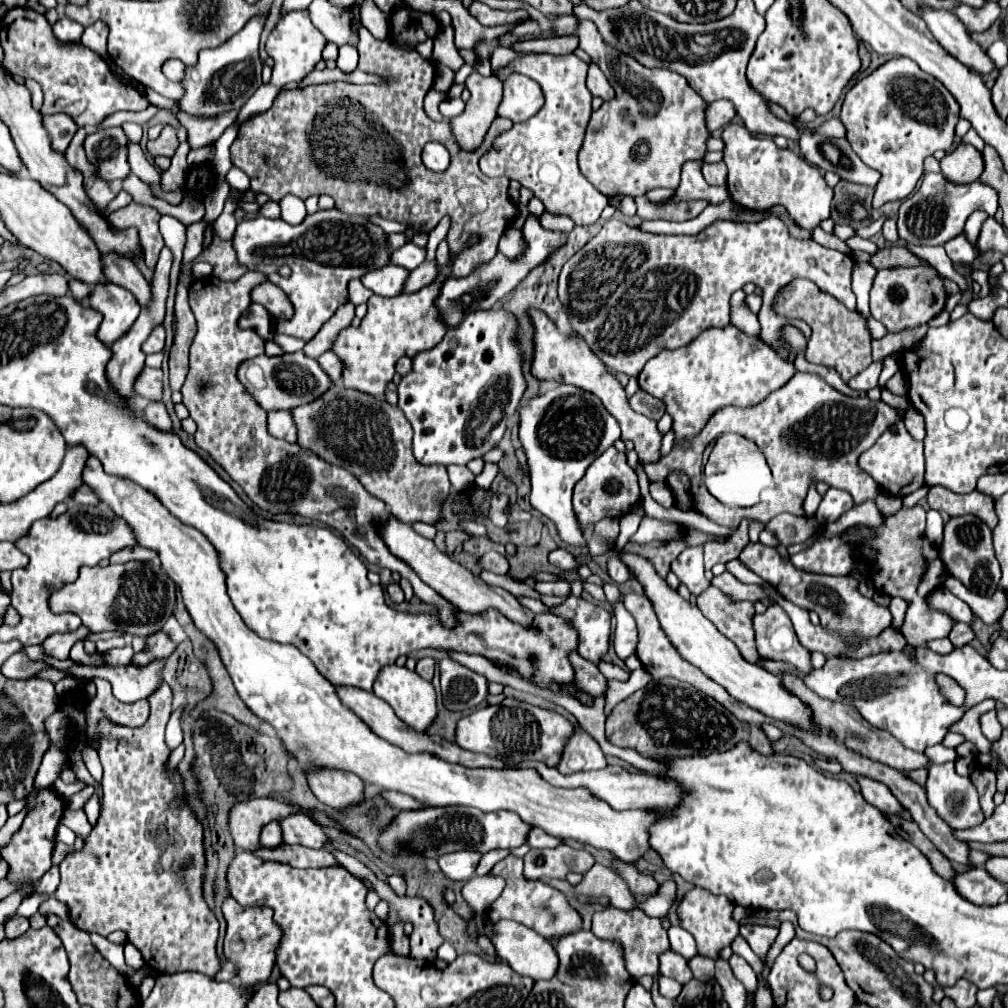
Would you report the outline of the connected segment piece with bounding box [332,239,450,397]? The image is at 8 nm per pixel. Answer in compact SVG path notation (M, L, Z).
M444 239L440 243L440 248L436 250L436 261L438 261L440 273L432 285L420 289L418 293L408 293L408 295L404 293L390 299L372 295L368 301L368 313L362 319L360 327L358 329L348 327L338 335L332 351L346 363L346 369L342 375L344 387L364 391L372 397L384 397L386 385L392 381L396 373L396 361L400 357L412 359L412 355L420 351L428 351L430 347L436 347L436 343L440 343L440 339L446 333L446 327L438 317L434 299L440 293L442 281L450 275L448 259L450 259L450 251L448 251L448 241Z

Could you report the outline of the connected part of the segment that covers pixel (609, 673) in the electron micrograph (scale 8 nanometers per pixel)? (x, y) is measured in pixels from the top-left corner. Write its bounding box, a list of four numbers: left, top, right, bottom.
[598,661,630,681]

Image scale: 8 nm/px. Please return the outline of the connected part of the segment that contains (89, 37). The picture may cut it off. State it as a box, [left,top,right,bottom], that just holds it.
[82,21,108,57]

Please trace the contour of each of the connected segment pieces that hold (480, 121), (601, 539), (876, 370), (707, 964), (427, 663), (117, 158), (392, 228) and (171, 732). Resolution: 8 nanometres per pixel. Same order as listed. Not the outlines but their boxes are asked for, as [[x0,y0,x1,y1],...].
[[452,73,502,151],[588,519,618,555],[848,359,882,391],[688,955,714,983],[416,659,434,681],[84,127,130,181],[372,217,408,233],[166,707,184,749]]

